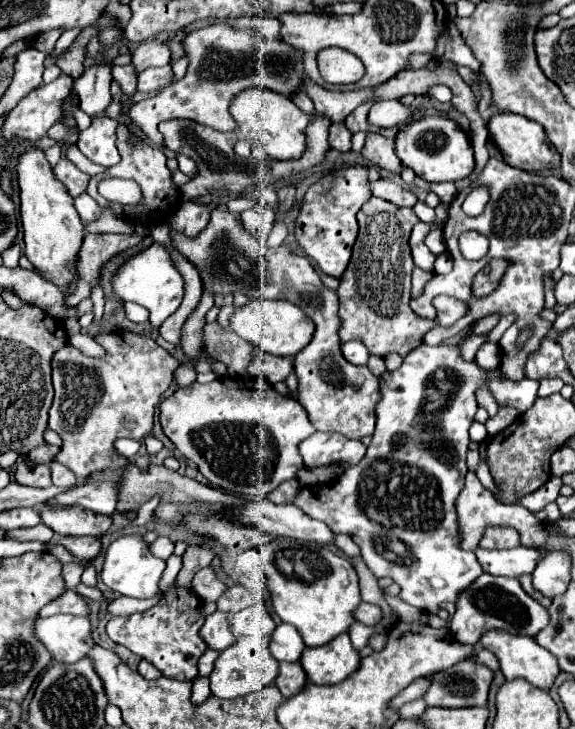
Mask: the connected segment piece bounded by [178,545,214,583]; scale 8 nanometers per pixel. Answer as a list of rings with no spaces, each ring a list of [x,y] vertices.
[[[190,545],[184,553],[184,565],[180,569],[180,583],[190,583],[194,573],[202,567],[206,567],[214,559],[214,551],[206,545]]]

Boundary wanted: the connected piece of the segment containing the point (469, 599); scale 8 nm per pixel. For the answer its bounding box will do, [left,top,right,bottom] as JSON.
[450,575,548,643]

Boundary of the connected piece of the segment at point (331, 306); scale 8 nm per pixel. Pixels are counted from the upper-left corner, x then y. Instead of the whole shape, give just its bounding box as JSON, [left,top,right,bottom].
[170,207,380,439]

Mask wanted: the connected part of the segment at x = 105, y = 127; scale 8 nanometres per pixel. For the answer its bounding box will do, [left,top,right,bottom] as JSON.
[78,115,120,167]

